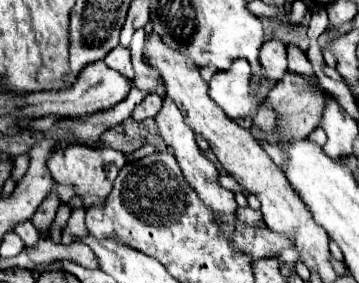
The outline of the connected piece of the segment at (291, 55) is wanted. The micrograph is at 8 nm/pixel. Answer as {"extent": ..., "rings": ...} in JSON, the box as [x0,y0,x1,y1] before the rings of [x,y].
{"extent":[288,48,316,84],"rings":[[[288,48],[288,70],[290,72],[296,72],[296,74],[302,74],[302,76],[308,76],[316,84],[312,64],[308,62],[306,54],[300,52],[298,48]]]}

